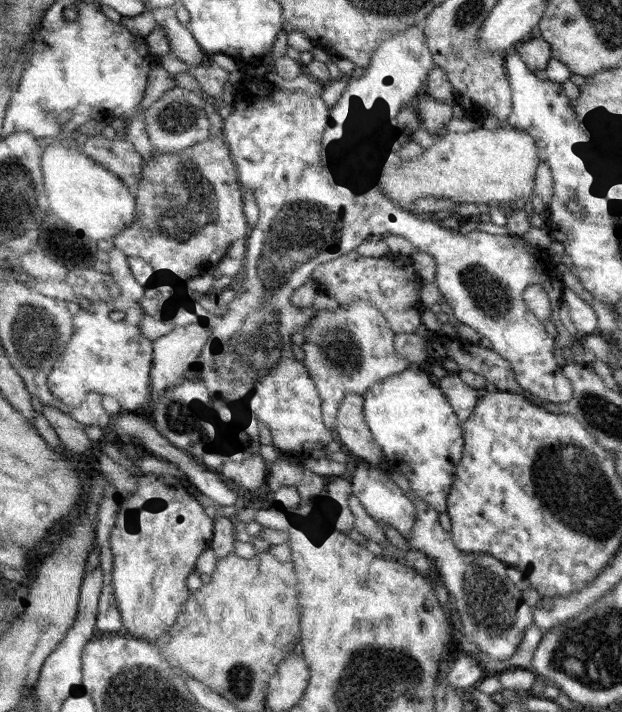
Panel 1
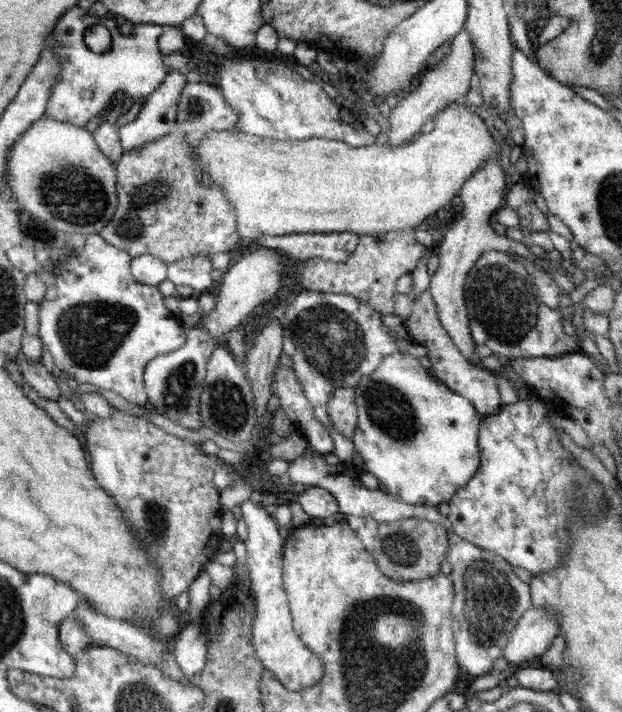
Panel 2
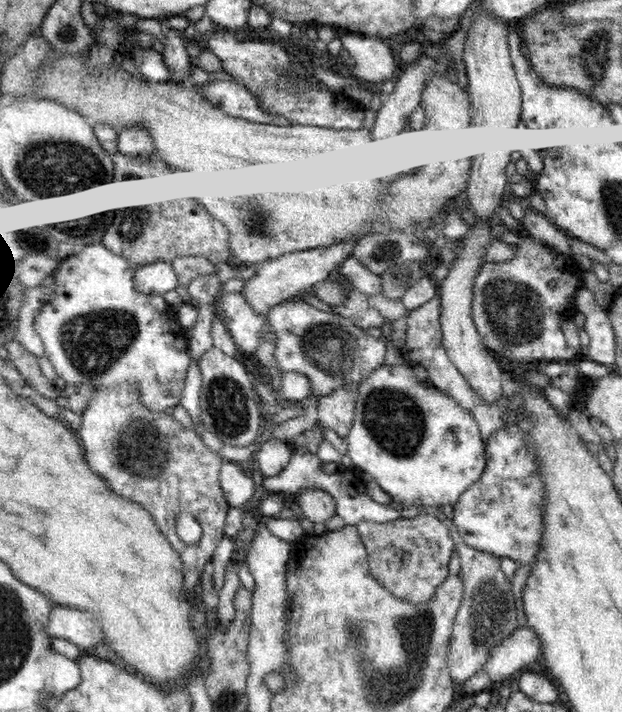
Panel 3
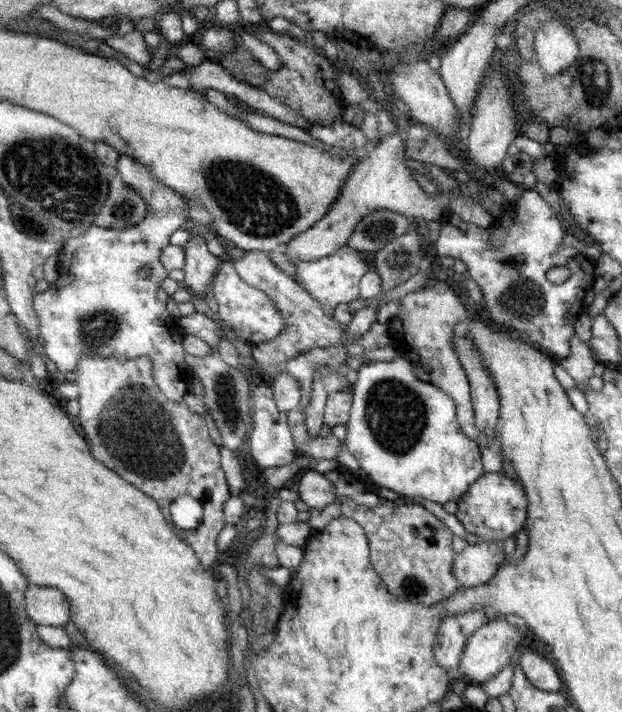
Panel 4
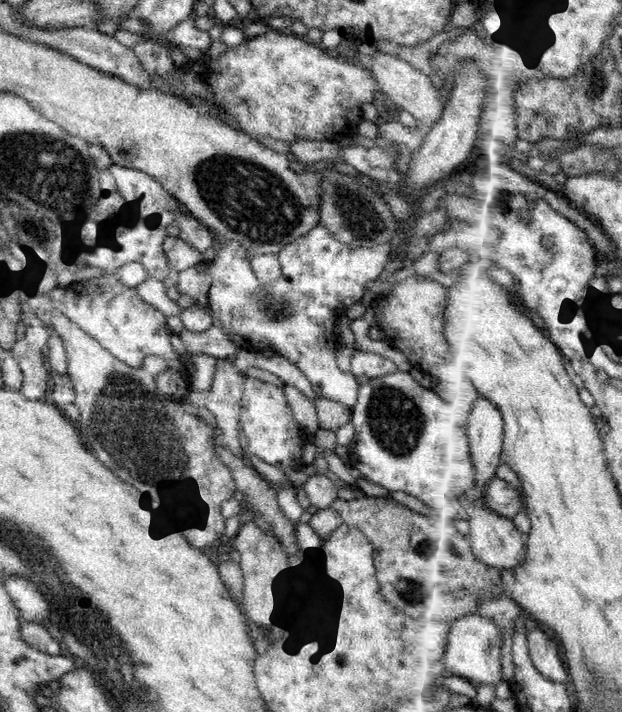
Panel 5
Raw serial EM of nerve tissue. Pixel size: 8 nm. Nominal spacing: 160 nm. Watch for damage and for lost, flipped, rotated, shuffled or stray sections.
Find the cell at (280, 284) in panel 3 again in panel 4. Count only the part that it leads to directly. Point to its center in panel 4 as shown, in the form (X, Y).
(383, 181)

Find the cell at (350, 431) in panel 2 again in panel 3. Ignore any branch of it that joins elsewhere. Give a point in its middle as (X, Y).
(337, 412)

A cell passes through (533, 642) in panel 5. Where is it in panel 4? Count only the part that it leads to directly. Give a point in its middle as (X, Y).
(539, 671)

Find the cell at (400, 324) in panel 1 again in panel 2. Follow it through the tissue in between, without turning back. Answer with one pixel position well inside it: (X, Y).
(371, 275)

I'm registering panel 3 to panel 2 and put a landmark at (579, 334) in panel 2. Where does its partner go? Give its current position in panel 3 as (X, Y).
(580, 340)

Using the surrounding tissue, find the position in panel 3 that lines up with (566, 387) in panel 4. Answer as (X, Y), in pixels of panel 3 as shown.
(567, 391)

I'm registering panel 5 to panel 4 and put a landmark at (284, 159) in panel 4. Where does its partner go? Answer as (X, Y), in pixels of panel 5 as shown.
(283, 165)

